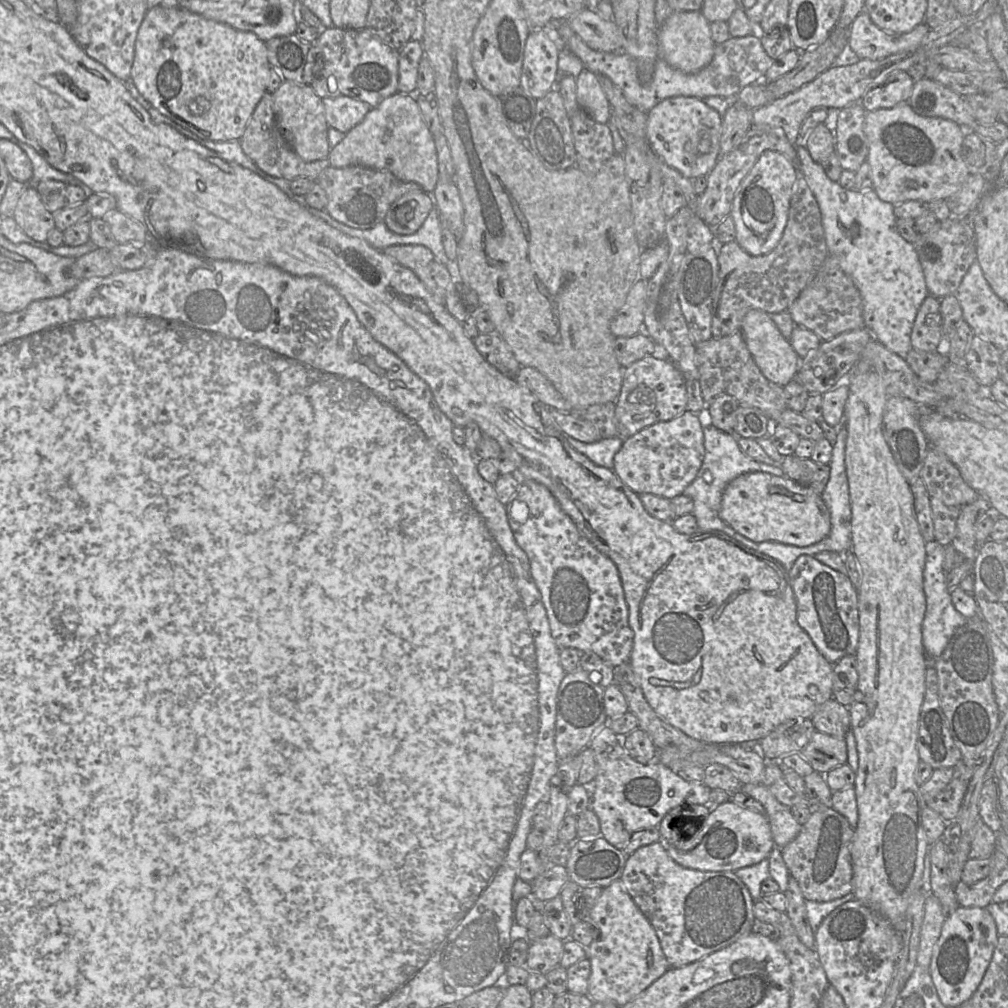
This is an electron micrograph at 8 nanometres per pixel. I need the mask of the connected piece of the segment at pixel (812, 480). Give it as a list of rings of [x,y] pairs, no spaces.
[[[789,455],[781,462],[780,468],[786,477],[812,489],[821,495],[830,477],[829,464],[821,464],[808,459]]]

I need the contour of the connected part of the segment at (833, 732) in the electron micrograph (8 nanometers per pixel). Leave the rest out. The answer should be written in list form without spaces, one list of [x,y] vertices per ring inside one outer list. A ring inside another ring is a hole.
[[[834,698],[821,704],[811,717],[811,721],[817,731],[839,739],[845,739],[851,729],[848,708]]]

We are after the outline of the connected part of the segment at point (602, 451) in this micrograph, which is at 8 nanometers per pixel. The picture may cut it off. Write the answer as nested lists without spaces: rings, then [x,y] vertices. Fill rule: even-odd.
[[[568,437],[567,441],[573,449],[585,455],[595,465],[607,469],[613,469],[614,456],[623,443],[618,437],[600,439],[593,443],[584,443],[572,437]]]

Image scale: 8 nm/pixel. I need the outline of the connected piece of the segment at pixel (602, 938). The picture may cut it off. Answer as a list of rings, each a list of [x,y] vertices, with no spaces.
[[[620,879],[603,888],[590,907],[594,940],[587,948],[591,963],[588,996],[593,1002],[613,1001],[619,1007],[634,1000],[669,968],[659,938],[646,916],[624,889]]]

